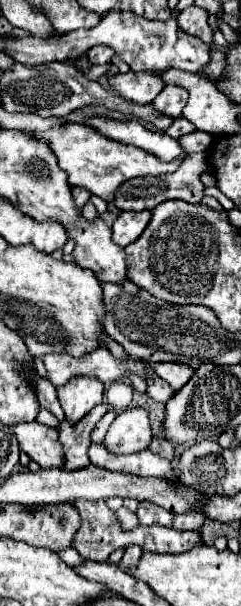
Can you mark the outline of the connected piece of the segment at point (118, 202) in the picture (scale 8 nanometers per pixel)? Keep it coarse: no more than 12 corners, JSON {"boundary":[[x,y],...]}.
{"boundary":[[205,153],[187,155],[175,173],[133,177],[115,191],[119,211],[163,201],[199,203]]}

